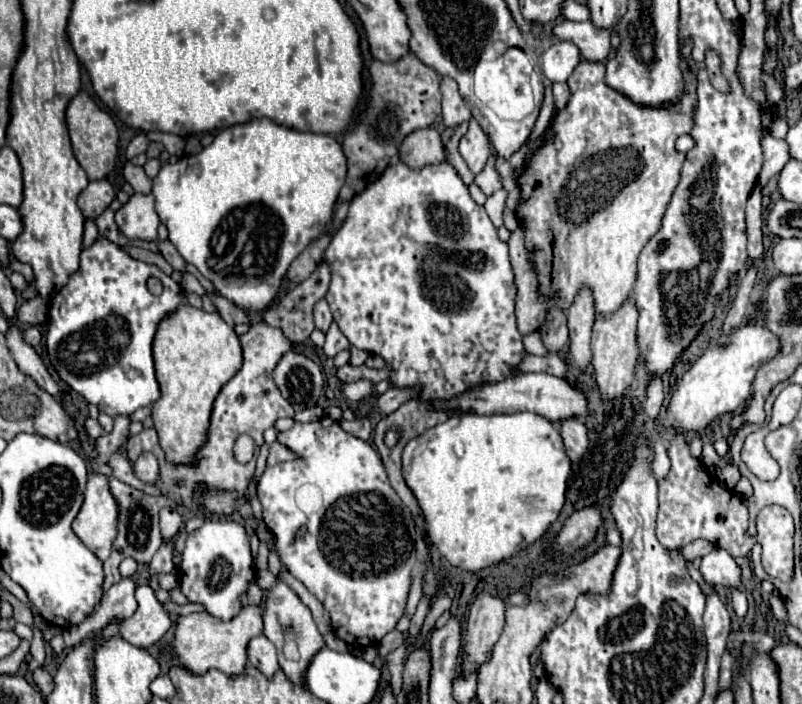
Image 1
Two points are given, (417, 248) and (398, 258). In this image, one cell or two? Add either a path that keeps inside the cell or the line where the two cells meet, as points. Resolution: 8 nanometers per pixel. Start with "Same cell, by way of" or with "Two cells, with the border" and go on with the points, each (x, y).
Same cell, by way of (408, 254)

